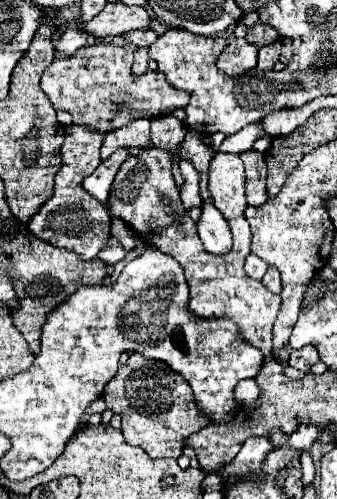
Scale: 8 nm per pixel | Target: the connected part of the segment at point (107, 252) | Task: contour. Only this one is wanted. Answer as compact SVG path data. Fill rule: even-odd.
M110 236L108 244L102 248L102 252L98 254L98 258L100 258L104 264L118 264L120 260L126 258L126 250L124 250L124 246L122 246L116 238Z

